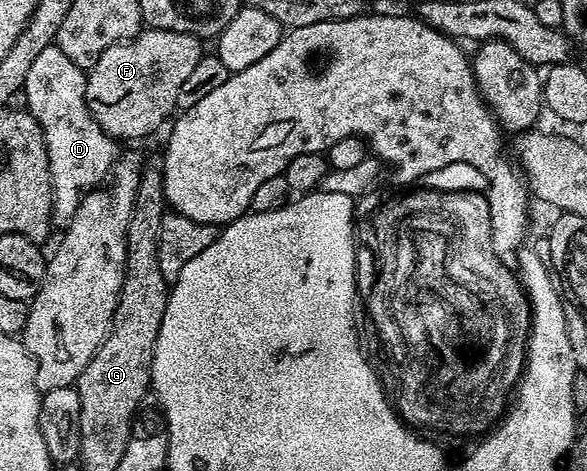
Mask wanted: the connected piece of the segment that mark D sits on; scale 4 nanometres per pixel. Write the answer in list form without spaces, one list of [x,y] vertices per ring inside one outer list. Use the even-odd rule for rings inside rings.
[[[54,44],[47,46],[42,52],[38,52],[37,59],[30,66],[30,72],[26,74],[22,91],[23,105],[28,113],[34,116],[34,120],[42,128],[46,156],[50,164],[50,180],[52,181],[52,220],[56,224],[67,224],[71,221],[81,200],[94,189],[97,189],[111,175],[112,167],[118,157],[117,139],[112,138],[90,116],[90,108],[86,104],[86,74],[85,71],[74,64],[74,60],[66,57]]]

